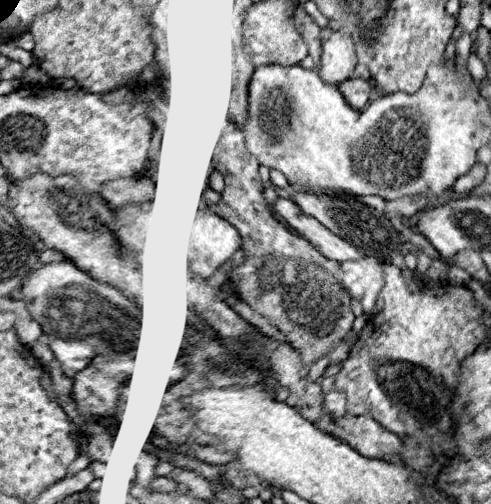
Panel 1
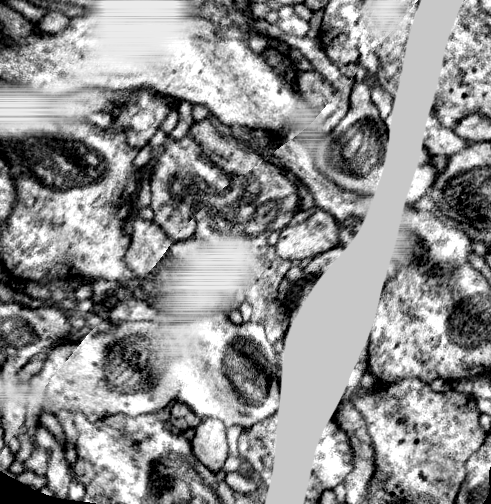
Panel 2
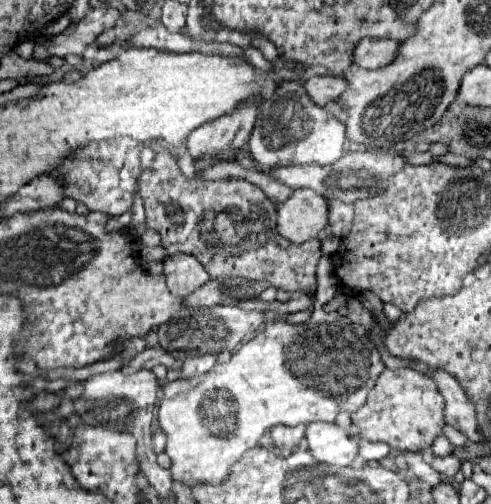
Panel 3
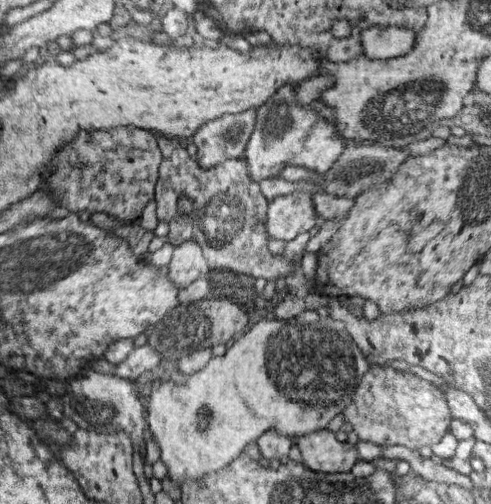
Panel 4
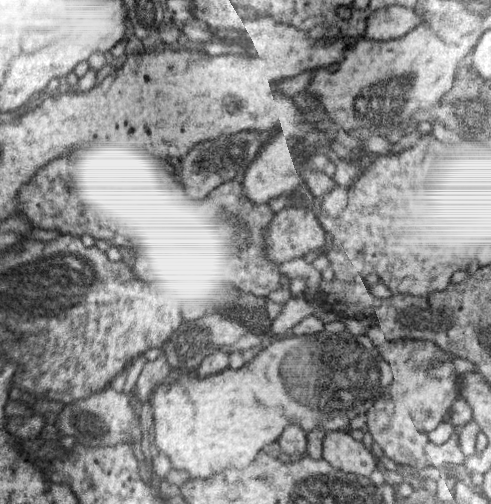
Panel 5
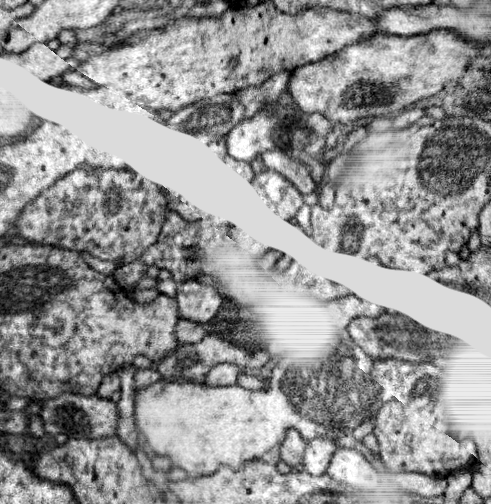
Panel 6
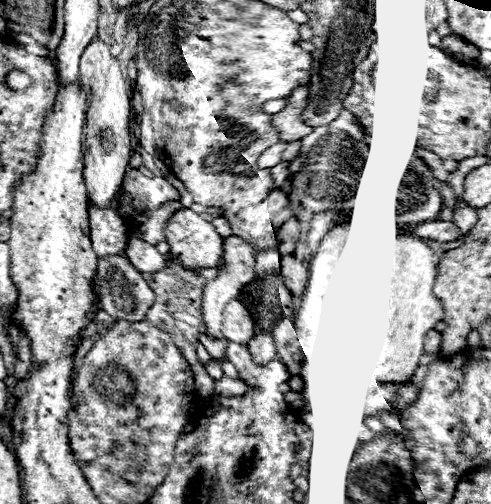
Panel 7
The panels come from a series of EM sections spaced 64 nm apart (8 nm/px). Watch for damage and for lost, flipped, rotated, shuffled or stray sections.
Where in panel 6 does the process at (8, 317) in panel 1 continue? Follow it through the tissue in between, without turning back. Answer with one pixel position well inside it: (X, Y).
(484, 29)

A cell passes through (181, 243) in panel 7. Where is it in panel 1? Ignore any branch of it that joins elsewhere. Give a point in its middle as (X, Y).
(198, 241)

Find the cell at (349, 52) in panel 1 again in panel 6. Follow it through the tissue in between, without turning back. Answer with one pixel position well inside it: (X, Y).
(349, 466)

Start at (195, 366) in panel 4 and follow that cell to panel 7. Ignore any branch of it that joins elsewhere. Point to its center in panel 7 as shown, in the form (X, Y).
(296, 279)

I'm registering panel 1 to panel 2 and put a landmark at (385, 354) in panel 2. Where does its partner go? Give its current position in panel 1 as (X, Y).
(129, 117)

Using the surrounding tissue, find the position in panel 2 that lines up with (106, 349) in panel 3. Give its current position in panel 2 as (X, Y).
(38, 274)

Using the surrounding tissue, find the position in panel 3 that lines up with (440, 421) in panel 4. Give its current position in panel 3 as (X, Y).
(441, 424)

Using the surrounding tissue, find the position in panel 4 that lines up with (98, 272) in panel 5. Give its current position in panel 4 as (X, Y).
(80, 254)

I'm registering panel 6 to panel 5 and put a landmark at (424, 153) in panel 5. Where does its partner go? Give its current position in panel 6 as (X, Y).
(421, 135)

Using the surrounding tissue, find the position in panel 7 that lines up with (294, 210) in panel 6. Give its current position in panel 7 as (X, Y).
(198, 214)

